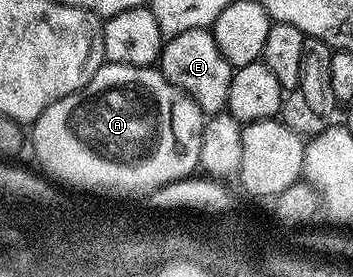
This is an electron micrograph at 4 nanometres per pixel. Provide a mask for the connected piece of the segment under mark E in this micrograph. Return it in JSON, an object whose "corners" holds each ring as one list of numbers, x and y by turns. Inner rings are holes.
{"corners":[[198,28,185,30,185,34,170,37,163,45,157,61,158,67,171,83,186,92,205,114,222,112,227,107,232,66,217,46,214,31]]}

